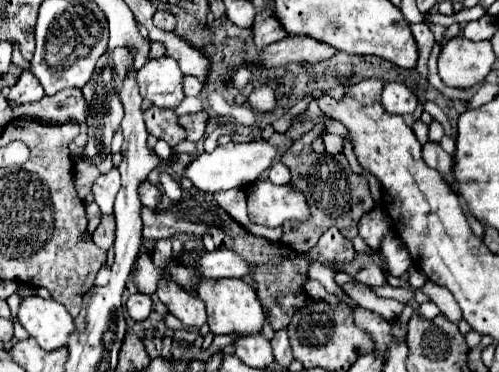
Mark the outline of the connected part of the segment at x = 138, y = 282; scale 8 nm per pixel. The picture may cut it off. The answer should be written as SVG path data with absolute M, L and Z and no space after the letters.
M147 254L139 255L134 267L134 283L139 292L151 296L157 290L157 282L163 278L163 270L155 266Z

